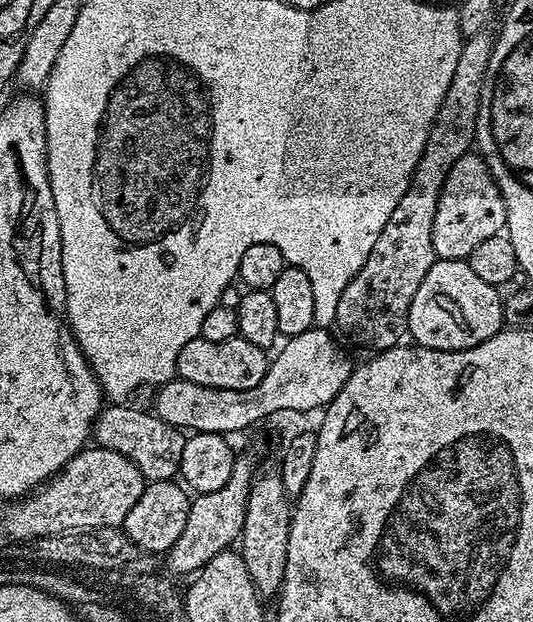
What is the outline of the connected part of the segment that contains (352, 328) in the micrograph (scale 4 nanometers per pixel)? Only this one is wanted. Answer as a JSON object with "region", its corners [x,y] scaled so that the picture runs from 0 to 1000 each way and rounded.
{"region":[[[914,45],[893,58],[871,63],[842,143],[807,203],[797,238],[769,285],[767,302],[752,315],[745,333],[737,334],[692,416],[647,460],[647,468],[640,469],[629,524],[674,556],[700,559],[707,566],[730,563],[762,542],[767,492],[805,431],[820,420],[811,386],[812,349],[818,347],[835,283],[850,264],[886,240],[891,228],[901,150],[908,141],[910,116],[916,114],[925,74],[927,53]]]}

